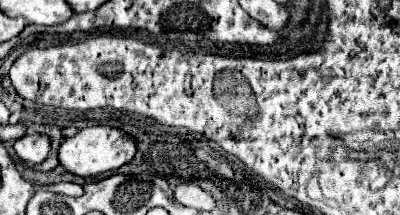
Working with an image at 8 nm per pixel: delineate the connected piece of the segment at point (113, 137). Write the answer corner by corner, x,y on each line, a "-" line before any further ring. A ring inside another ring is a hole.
86,127
80,129
74,137
64,139
62,145
58,147
58,161
60,165
78,177
94,177
94,175
102,175
106,171
114,171
118,167
122,167
124,163
130,163
134,157
136,145
134,139
124,135
122,131
114,129
114,127

